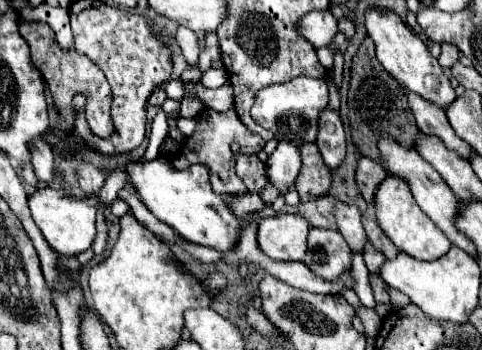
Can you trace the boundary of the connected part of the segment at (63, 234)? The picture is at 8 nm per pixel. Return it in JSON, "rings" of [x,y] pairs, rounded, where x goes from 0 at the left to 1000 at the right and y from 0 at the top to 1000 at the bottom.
{"rings":[[[259,474],[234,486],[218,514],[207,557],[201,566],[156,566],[139,554],[135,543],[110,543],[110,537],[89,537],[77,543],[60,566],[60,594],[68,606],[73,640],[85,651],[93,686],[106,697],[110,714],[118,714],[127,731],[160,731],[176,720],[193,680],[197,680],[197,611],[210,589],[220,589],[234,577],[234,566],[247,554],[247,543],[268,520],[268,497]]]}

